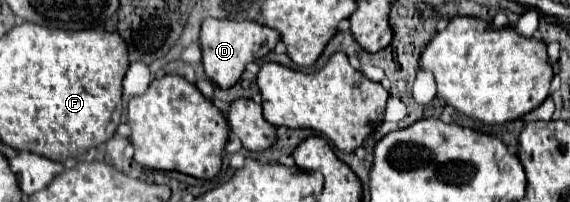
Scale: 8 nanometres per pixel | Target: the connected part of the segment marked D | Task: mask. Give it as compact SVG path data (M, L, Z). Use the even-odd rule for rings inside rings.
M214 17L204 19L200 31L204 71L210 81L214 81L222 89L228 89L240 79L246 63L268 55L278 45L278 41L280 41L280 33L276 29L268 25L260 25L256 21L228 21Z

